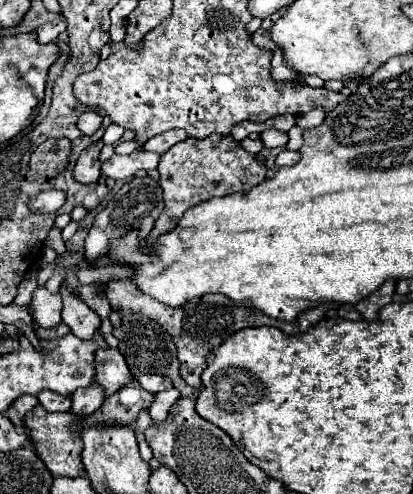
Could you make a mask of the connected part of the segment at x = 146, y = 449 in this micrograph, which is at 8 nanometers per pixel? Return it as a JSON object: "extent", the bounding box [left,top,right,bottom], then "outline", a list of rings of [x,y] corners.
{"extent":[130,422,153,462],"outline":[[[136,422],[132,423],[130,427],[134,429],[136,433],[136,439],[138,442],[138,447],[139,447],[139,452],[140,452],[141,457],[145,461],[149,462],[149,460],[153,458],[153,454],[152,454],[152,450],[150,449],[150,447],[148,446],[145,440],[144,434],[140,430],[137,429]]]}

